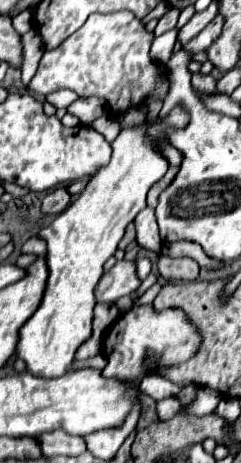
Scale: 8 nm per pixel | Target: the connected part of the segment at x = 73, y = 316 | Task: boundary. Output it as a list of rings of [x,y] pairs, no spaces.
[[[174,107],[166,117],[156,117],[154,121],[146,119],[142,125],[136,127],[122,127],[122,133],[110,143],[112,157],[108,165],[102,165],[98,173],[94,173],[84,187],[84,191],[62,211],[48,227],[40,229],[38,237],[48,243],[48,285],[44,299],[38,307],[38,311],[26,321],[26,325],[20,329],[20,341],[18,341],[18,357],[26,361],[28,371],[36,377],[56,377],[70,369],[76,349],[92,335],[92,311],[96,305],[94,299],[94,287],[102,277],[104,263],[116,253],[120,239],[124,237],[126,225],[134,221],[134,217],[146,207],[146,193],[150,187],[160,181],[168,171],[168,161],[159,150],[162,143],[168,142],[166,133],[168,129],[182,129],[188,123],[188,113],[182,107]]]

